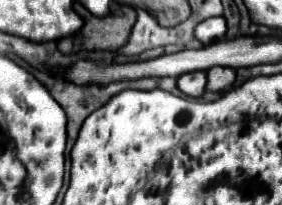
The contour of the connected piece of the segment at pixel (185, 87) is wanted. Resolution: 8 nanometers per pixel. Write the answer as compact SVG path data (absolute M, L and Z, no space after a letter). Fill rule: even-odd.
M187 72L187 74L181 74L177 78L177 88L185 96L191 96L191 98L201 96L205 92L205 84L207 84L205 72Z

